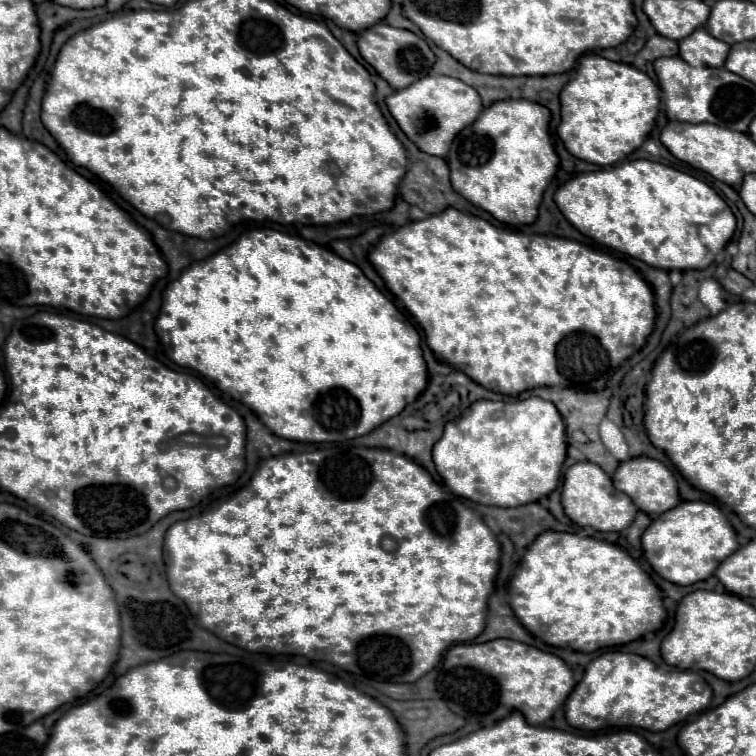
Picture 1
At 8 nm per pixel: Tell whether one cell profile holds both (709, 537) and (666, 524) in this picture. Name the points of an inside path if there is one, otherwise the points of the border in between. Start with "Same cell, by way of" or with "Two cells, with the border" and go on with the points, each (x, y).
Same cell, by way of (704, 538), (689, 530)

